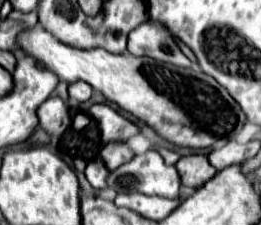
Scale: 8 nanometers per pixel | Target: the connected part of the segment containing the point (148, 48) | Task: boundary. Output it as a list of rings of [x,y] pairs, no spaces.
[[[148,20],[128,34],[128,52],[134,56],[150,56],[174,66],[192,66],[192,62],[178,48],[172,32],[156,20]]]

